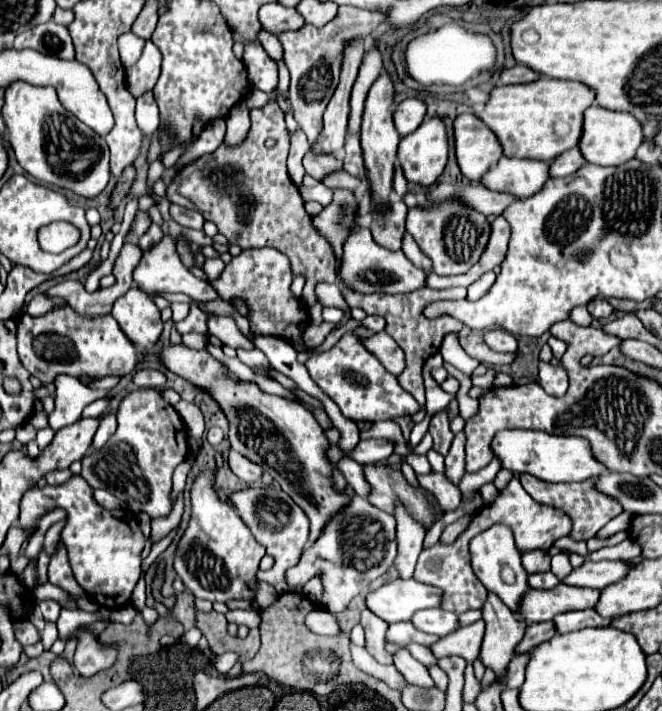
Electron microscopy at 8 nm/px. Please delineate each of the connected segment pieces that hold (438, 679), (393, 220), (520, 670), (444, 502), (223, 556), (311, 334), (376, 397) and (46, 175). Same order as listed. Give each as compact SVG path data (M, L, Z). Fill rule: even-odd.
M437 664L429 667L428 671L436 686L446 693L448 686L448 677L446 673Z
M402 200L390 204L390 214L384 216L384 228L382 228L382 220L372 222L374 240L392 252L402 250L402 238L406 232L406 216L408 216L408 206Z
M528 654L512 658L512 664L508 664L508 672L504 674L506 680L498 680L502 684L502 688L520 688L520 684L524 682L526 662L528 662Z
M438 472L424 474L424 476L418 476L418 482L424 490L428 490L436 496L436 500L444 512L456 510L460 506L460 490L454 484L450 484L442 474L438 474Z
M202 472L192 486L192 518L178 544L174 560L174 570L184 586L196 598L206 598L210 602L254 600L258 590L256 572L264 552L264 546L250 536L236 510L218 500L212 484L212 472Z
M322 324L322 326L308 326L304 332L302 332L302 346L304 348L318 348L322 342L324 342L324 338L328 336L328 332L334 328L334 324Z
M344 334L328 352L314 354L308 362L310 378L328 394L340 408L340 412L354 422L378 422L388 418L400 418L406 414L416 414L420 404L398 384L394 374L378 364L354 334Z
M16 80L16 84L10 84L4 92L2 118L16 160L30 176L58 188L68 188L86 198L98 196L108 184L110 152L106 140L68 112L52 86L40 88Z

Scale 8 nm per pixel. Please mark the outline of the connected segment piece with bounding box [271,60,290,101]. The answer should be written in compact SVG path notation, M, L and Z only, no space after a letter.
M278 60L276 62L278 64L278 89L277 92L272 94L271 100L274 101L276 94L287 94L289 84L290 84L290 74L288 68L286 68L286 64L284 64L283 60Z

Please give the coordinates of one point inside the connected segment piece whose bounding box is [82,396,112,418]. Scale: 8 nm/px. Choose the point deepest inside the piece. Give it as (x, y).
(99, 406)

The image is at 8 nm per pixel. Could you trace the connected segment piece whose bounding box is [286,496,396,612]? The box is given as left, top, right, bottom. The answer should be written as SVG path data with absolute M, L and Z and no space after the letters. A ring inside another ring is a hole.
M360 496L348 500L348 508L336 512L324 526L324 532L316 542L308 542L300 556L300 562L286 572L288 586L304 586L318 576L324 586L324 608L328 612L342 612L348 602L368 590L368 584L388 572L396 558L396 520L386 512L380 512L374 504Z

